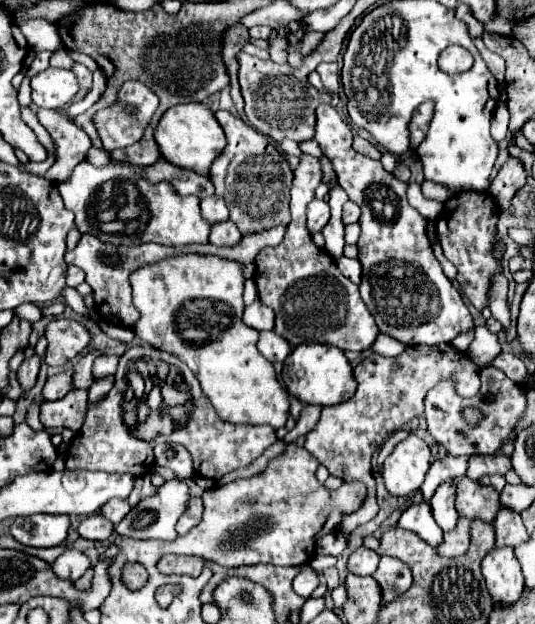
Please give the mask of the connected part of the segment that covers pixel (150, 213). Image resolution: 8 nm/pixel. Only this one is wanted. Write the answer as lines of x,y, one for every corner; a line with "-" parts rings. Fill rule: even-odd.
82,161
66,181
58,183
58,191
66,207
74,211
80,233
94,233
110,243
138,245
152,241
162,245
188,245
208,241
210,223
200,215
200,199
194,195
178,195
166,181
148,181
140,175
138,165
112,161
96,167
90,161

